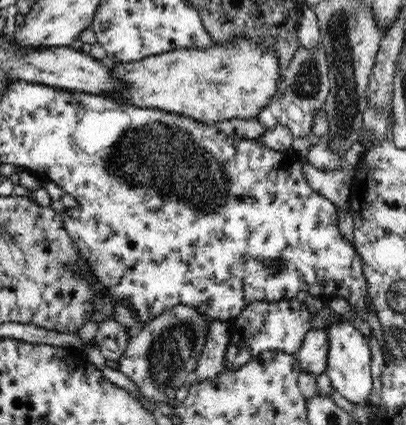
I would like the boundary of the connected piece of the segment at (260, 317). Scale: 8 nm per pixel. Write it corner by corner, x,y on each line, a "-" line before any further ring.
296,298
274,303
254,302
229,323
231,340
225,353
224,370
240,369
257,355
272,350
296,354
298,349
302,347
306,333
311,330
310,323
310,311
304,303
300,303

